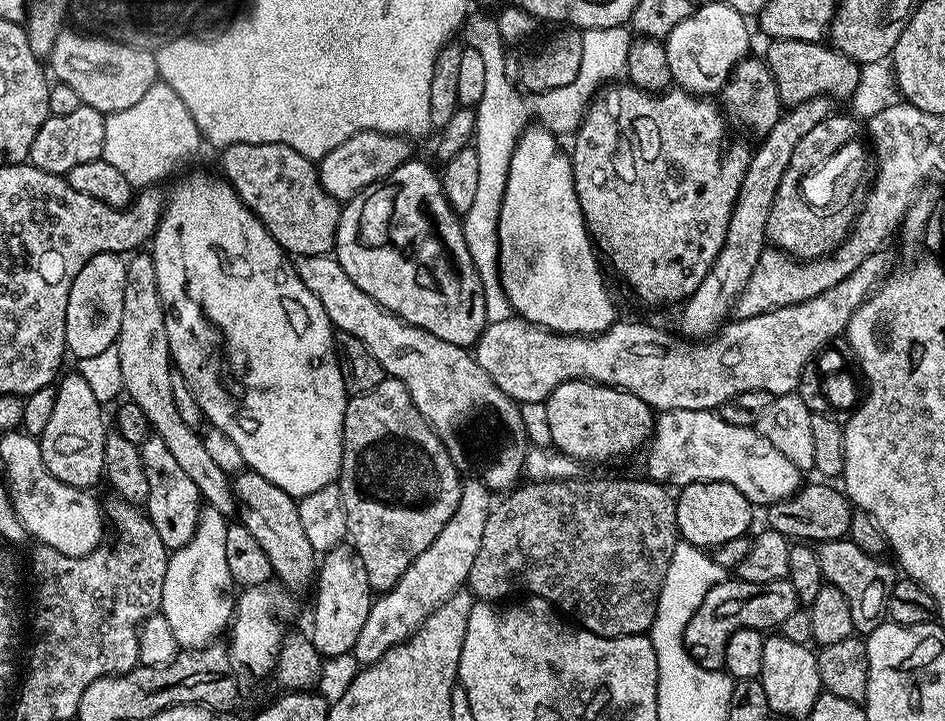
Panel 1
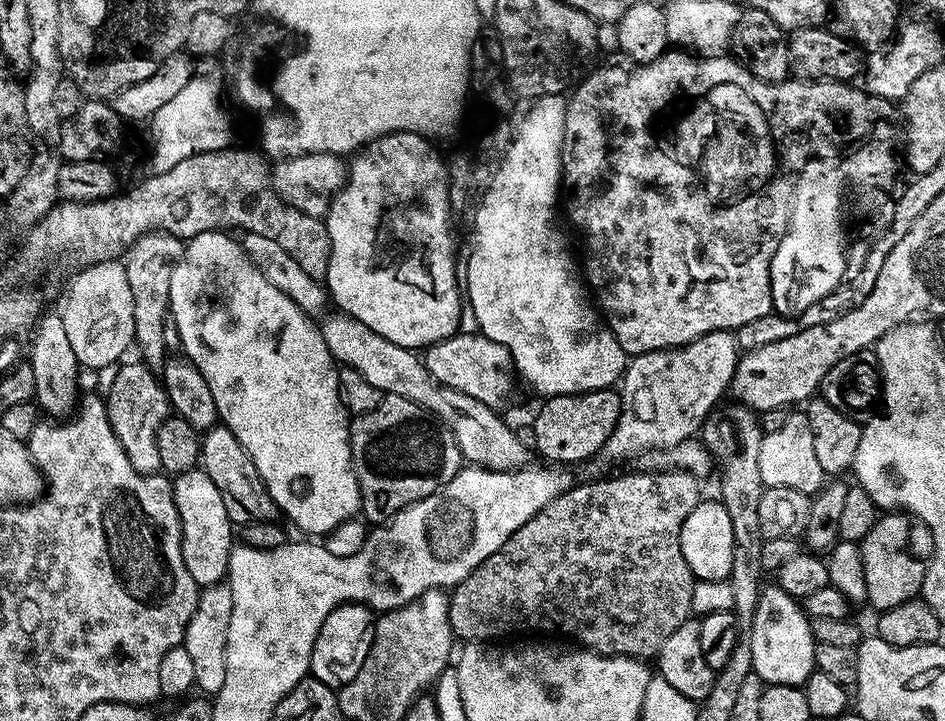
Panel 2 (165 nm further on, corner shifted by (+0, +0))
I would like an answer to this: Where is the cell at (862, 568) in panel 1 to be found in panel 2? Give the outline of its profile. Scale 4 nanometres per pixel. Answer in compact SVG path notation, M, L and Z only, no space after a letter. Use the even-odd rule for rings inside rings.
M895 510L881 515L866 534L864 540L859 541L862 554L862 570L866 570L867 603L876 607L877 613L890 610L894 606L902 606L902 602L914 600L920 596L920 588L924 585L925 561L915 560L908 553L908 539L912 532L908 529L910 523L907 515Z

